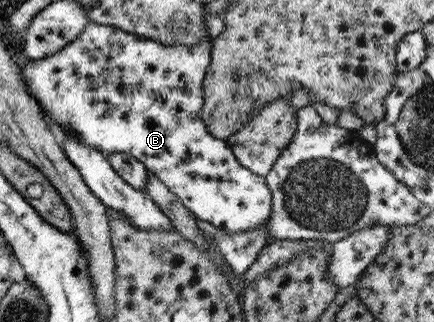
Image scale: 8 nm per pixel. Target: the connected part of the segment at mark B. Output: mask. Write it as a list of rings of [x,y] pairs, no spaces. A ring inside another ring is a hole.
[[[89,22],[81,33],[77,34],[77,37],[73,38],[73,41],[69,42],[62,49],[59,49],[56,53],[49,54],[41,59],[30,60],[25,62],[20,69],[20,75],[27,87],[27,91],[33,95],[33,99],[37,99],[39,107],[43,109],[43,114],[49,117],[49,121],[56,131],[73,131],[73,135],[83,143],[83,145],[89,145],[93,147],[95,151],[99,151],[104,155],[109,153],[127,153],[131,158],[137,159],[139,163],[144,165],[147,171],[151,171],[165,187],[179,200],[179,203],[190,211],[192,215],[195,215],[197,219],[201,221],[207,221],[219,230],[225,230],[225,232],[239,232],[253,228],[268,220],[270,215],[271,205],[271,192],[265,183],[263,177],[257,174],[251,173],[250,169],[245,169],[245,166],[239,165],[239,162],[235,159],[231,151],[231,147],[228,146],[226,140],[220,140],[209,135],[207,127],[201,123],[199,114],[201,106],[203,105],[203,86],[202,81],[205,77],[210,62],[210,41],[199,41],[195,46],[191,48],[185,48],[182,46],[161,46],[157,41],[151,41],[149,39],[139,39],[134,36],[133,33],[125,33],[125,31],[119,31],[113,27],[107,25],[99,25],[93,22]],[[125,85],[127,85],[127,94],[131,97],[131,104],[125,105]]]

